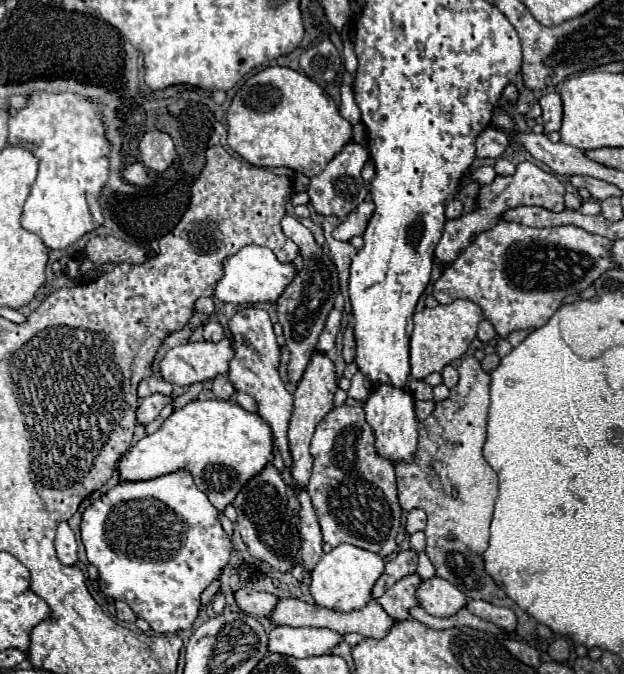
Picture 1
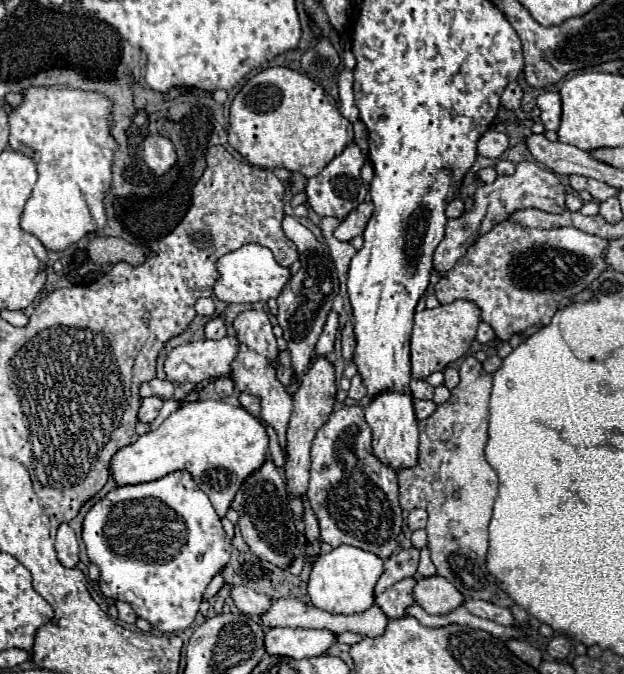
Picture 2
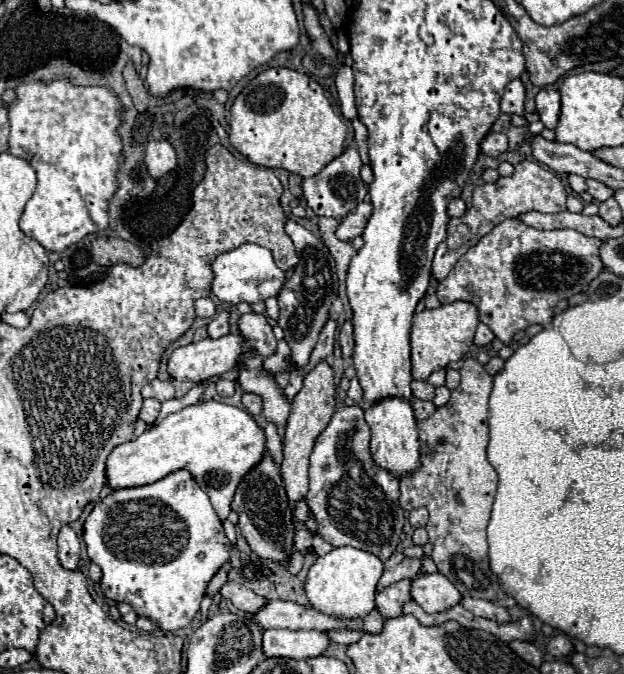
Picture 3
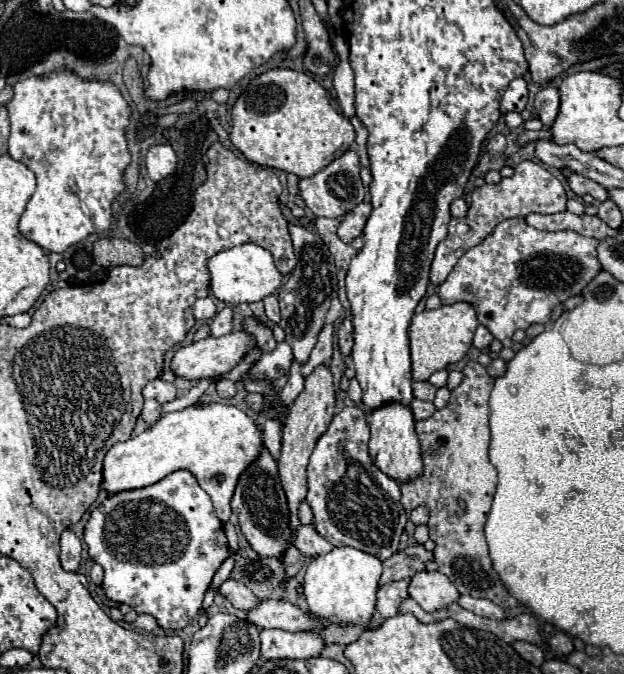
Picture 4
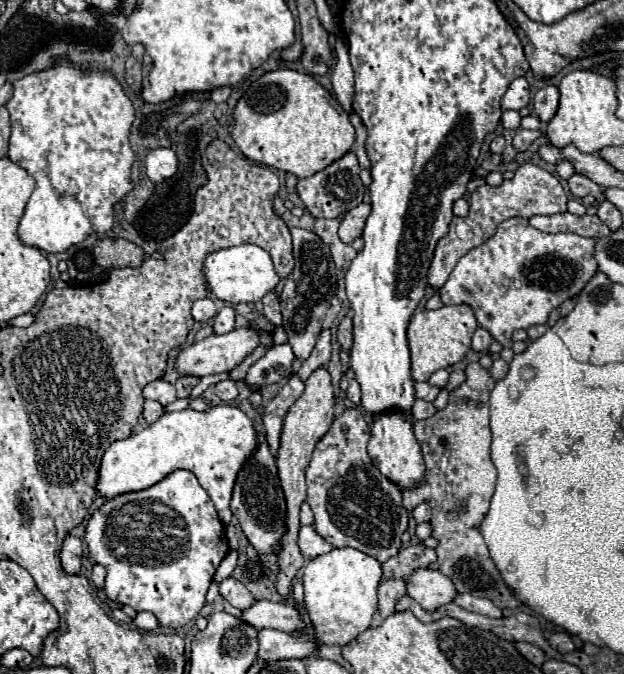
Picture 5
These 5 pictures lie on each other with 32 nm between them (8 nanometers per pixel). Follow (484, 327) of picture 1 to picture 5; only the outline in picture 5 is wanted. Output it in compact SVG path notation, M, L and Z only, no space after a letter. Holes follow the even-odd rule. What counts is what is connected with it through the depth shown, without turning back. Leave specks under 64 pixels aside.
M478 328L472 336L472 350L474 352L488 352L490 342L492 342L492 336L484 328Z

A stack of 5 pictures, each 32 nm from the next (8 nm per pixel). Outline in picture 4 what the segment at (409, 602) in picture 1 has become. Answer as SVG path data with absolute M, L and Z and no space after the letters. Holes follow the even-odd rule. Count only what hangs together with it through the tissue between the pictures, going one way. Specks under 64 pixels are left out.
M398 580L392 584L384 584L378 590L378 602L376 602L376 610L382 618L390 618L398 614L398 606L400 602L408 596L408 582L406 580Z

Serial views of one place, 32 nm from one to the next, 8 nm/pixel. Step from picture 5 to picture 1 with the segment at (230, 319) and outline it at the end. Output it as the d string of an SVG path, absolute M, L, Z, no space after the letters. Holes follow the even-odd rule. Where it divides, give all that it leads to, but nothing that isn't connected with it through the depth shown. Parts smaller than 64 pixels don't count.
M210 320L206 326L204 326L204 340L212 340L212 342L220 342L224 338L224 328L220 322L216 320Z

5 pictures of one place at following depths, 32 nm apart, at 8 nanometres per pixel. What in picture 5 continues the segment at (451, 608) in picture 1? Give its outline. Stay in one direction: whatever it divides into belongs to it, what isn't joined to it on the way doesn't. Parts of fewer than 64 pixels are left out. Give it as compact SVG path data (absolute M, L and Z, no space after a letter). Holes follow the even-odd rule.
M416 568L416 572L406 578L406 590L424 610L436 610L456 596L452 580L432 568Z

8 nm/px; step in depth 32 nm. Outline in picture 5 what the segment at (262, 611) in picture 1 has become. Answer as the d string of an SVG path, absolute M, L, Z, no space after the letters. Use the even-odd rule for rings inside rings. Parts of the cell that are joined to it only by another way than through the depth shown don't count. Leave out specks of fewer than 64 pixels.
M226 578L220 582L220 594L224 596L224 600L228 600L234 608L240 608L240 610L252 606L254 602L250 592L244 588L244 584L240 584L234 578Z

